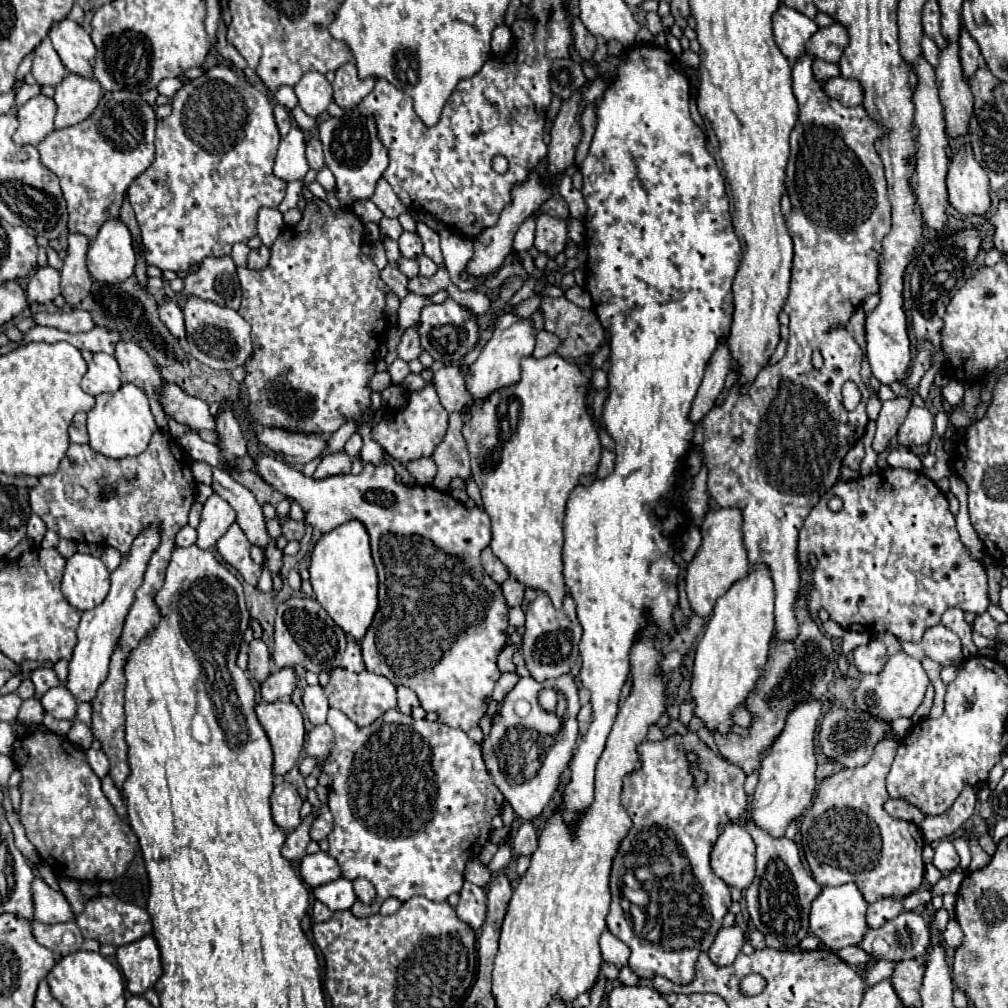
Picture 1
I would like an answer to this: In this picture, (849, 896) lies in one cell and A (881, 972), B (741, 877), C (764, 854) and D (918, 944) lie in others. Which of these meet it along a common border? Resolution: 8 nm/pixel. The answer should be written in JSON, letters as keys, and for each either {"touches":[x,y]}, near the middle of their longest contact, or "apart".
{"A":"apart","B":"apart","C":{"touches":[810,909]},"D":{"touches":[863,937]}}

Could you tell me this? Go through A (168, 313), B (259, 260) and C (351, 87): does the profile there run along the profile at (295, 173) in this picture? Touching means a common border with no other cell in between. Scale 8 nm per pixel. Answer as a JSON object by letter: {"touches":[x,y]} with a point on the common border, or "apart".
{"A":"apart","B":"apart","C":"apart"}

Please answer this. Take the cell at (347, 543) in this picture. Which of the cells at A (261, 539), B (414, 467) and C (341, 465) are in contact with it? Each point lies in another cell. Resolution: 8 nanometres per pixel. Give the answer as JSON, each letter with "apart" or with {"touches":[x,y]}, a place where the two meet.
{"A":"apart","B":"apart","C":"apart"}

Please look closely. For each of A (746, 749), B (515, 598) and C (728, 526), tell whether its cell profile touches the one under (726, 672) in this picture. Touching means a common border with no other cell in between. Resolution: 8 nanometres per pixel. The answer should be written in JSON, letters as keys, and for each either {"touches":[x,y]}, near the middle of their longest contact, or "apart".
{"A":{"touches":[761,670]},"B":"apart","C":{"touches":[727,590]}}

